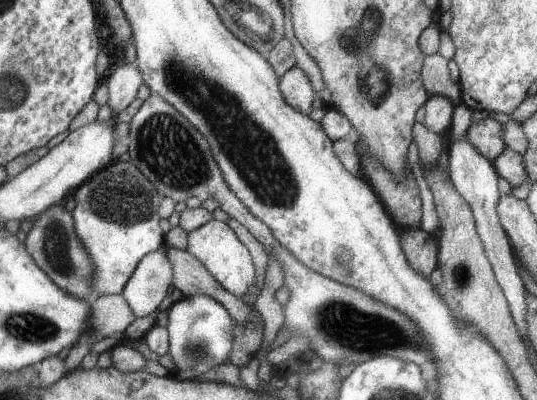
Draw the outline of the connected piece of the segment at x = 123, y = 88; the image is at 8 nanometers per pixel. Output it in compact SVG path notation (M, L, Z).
M125 63L113 70L107 81L106 84L109 88L108 105L113 110L115 119L136 98L138 88L143 84L143 78L136 63Z

